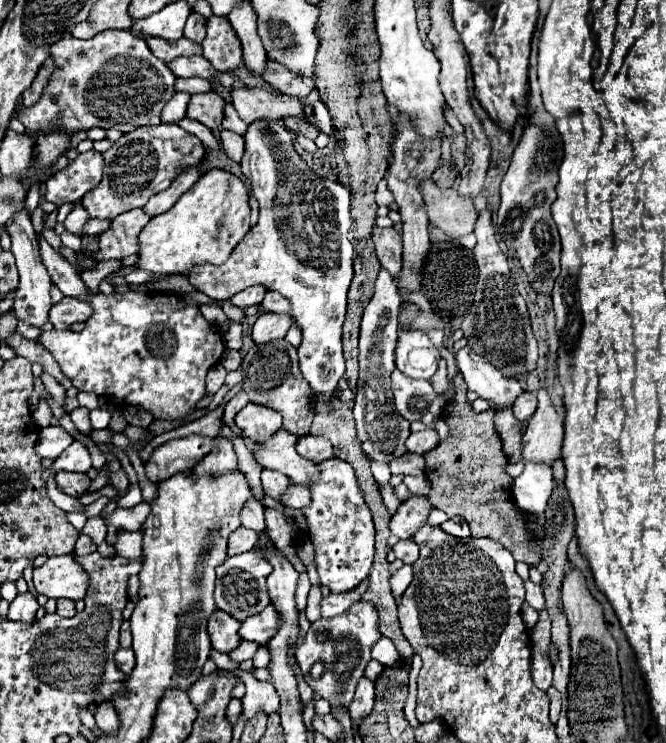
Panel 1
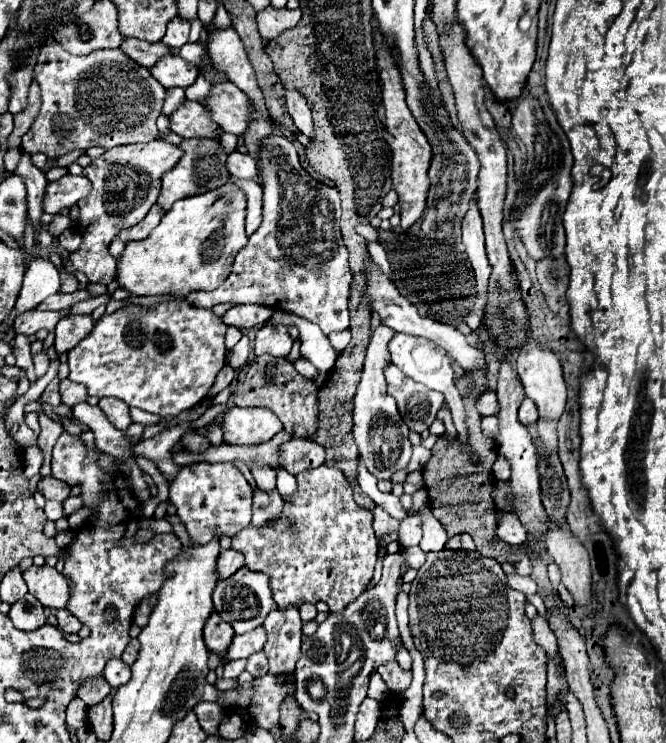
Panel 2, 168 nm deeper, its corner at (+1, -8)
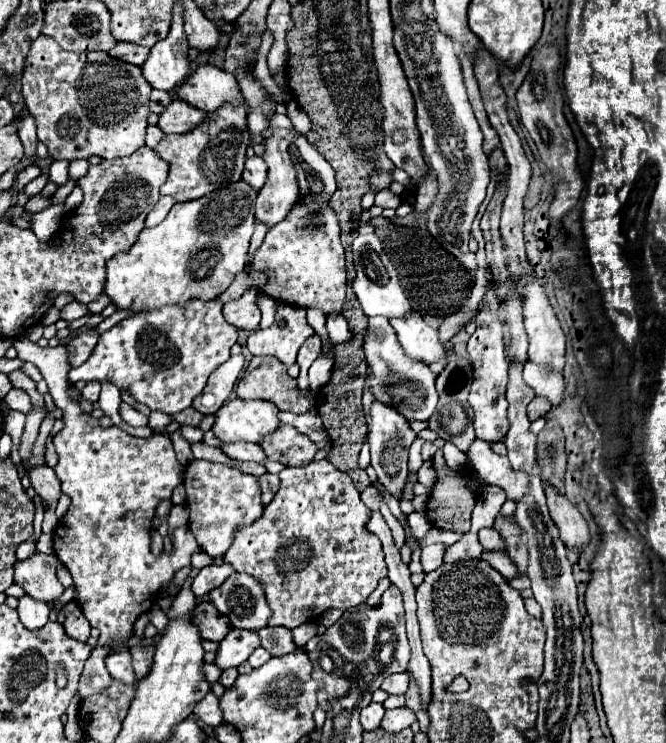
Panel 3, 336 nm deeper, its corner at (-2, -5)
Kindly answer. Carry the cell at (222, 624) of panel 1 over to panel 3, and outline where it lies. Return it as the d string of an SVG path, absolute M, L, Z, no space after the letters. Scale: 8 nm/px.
M207 599L197 603L195 615L197 615L195 625L199 627L203 639L219 643L231 631L231 623L227 621L227 617L223 617L223 613L219 613L215 609L215 605L211 605L211 601L207 601Z

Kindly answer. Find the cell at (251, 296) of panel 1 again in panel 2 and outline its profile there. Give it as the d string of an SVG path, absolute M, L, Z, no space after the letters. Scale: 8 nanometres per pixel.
M232 306L224 316L222 322L226 326L234 326L240 330L248 330L248 328L256 328L268 322L268 318L272 316L272 308L268 306Z

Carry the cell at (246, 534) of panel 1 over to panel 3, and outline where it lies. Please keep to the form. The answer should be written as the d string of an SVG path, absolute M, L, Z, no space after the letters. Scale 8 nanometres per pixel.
M211 563L207 567L203 567L195 577L193 577L193 593L195 597L203 597L207 595L213 587L219 587L231 573L233 573L233 565L229 563Z

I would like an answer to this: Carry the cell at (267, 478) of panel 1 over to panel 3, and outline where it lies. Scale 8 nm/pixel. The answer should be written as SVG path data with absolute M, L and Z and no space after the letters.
M239 441L239 443L223 443L221 451L227 457L231 457L231 459L255 461L259 465L265 465L265 461L267 461L267 455L263 453L263 449L261 449L259 443L245 443L245 441Z

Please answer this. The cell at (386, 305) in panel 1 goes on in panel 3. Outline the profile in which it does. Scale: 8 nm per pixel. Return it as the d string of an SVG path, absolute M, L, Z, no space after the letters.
M373 399L369 411L369 433L367 433L367 443L371 447L371 465L379 477L379 483L395 497L399 497L399 491L407 479L407 457L415 437L417 435L409 427L409 421L399 411L395 411L391 405L381 403L379 399Z

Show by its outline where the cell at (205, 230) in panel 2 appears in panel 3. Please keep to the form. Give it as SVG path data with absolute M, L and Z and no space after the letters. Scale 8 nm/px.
M237 181L217 191L211 191L201 199L175 203L169 215L157 227L143 229L129 251L115 255L107 263L105 293L111 297L111 303L119 309L153 311L163 305L179 305L189 299L215 299L231 285L235 275L241 273L247 263L249 239L255 227L255 197L257 191L251 189L251 185L247 185L245 181Z

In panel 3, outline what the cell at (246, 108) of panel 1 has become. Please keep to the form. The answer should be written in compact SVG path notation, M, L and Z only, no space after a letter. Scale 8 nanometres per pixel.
M207 63L199 65L187 77L187 81L183 81L177 95L179 99L187 101L189 105L197 105L197 109L207 113L215 113L225 103L235 109L245 103L235 77Z

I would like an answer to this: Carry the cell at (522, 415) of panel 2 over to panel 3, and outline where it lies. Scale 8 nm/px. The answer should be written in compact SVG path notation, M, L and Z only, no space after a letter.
M533 397L533 401L531 401L529 407L527 407L527 417L529 417L531 421L535 421L535 419L543 417L549 409L551 409L551 405L549 405L547 399L543 399L543 397Z

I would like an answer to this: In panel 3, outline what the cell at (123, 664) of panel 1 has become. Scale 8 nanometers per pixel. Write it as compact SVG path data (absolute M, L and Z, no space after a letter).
M127 649L107 655L105 663L107 663L107 671L115 681L123 681L125 685L135 683L135 671L131 667L131 655Z

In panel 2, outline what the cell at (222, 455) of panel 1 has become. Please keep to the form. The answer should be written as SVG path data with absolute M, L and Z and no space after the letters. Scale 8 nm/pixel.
M200 462L192 466L184 466L176 480L170 484L170 500L178 508L178 518L184 522L186 532L190 534L194 544L208 544L212 538L222 536L234 536L242 528L246 528L252 520L252 488L242 476L242 472L230 463L206 463Z

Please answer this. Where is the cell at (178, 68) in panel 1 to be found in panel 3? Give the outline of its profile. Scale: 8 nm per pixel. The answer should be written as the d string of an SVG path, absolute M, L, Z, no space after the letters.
M175 3L173 7L173 25L169 35L153 45L149 59L143 63L143 75L153 85L153 89L171 91L179 87L187 75L191 73L191 61L187 57L189 43L183 33L181 7Z

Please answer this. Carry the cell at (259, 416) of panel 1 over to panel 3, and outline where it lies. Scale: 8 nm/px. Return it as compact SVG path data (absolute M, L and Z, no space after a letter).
M231 399L215 413L213 433L227 443L253 441L259 443L265 435L279 427L279 409L269 401Z

